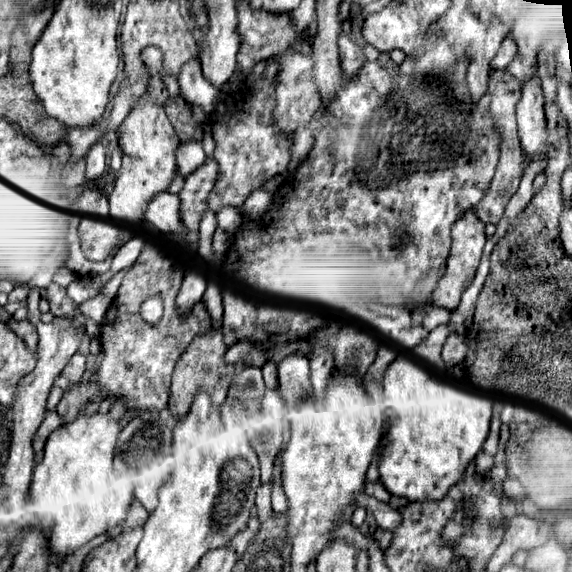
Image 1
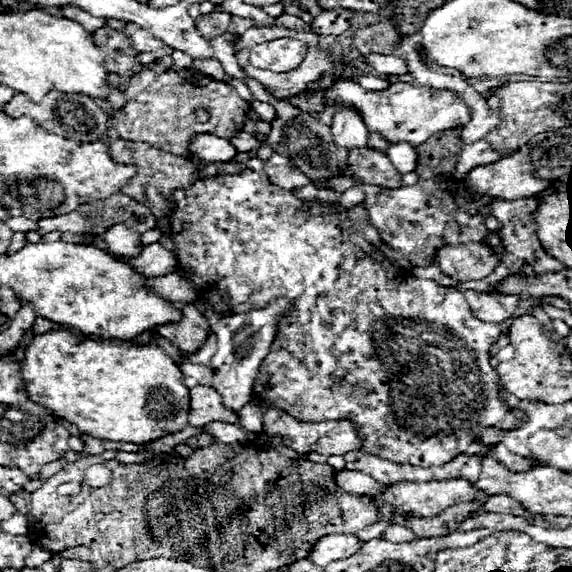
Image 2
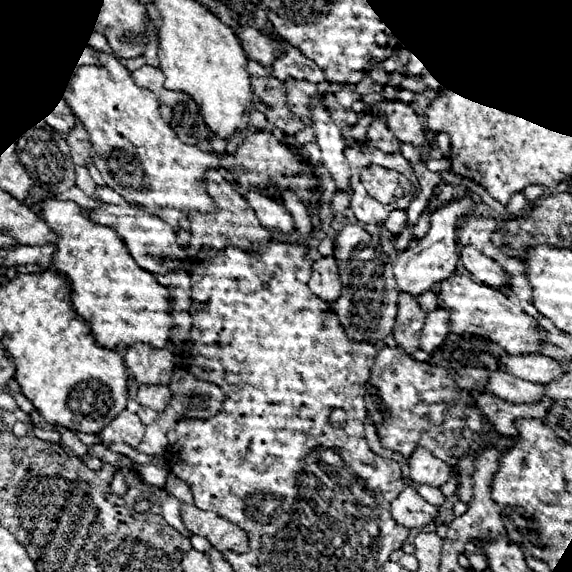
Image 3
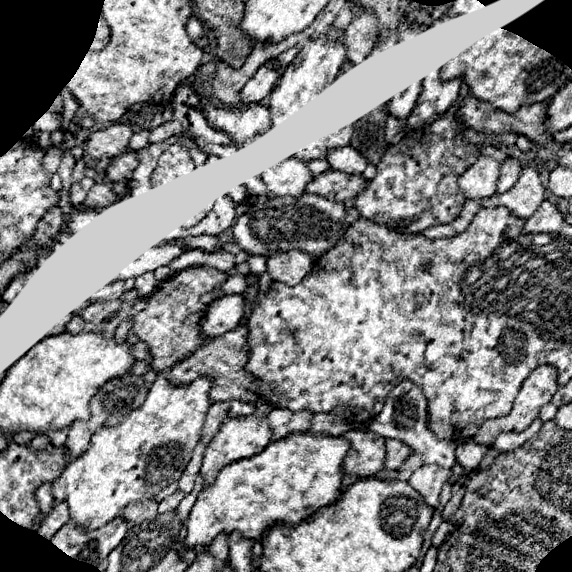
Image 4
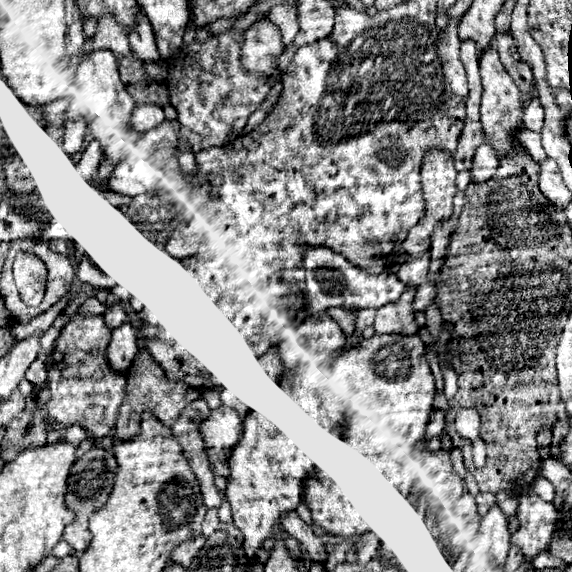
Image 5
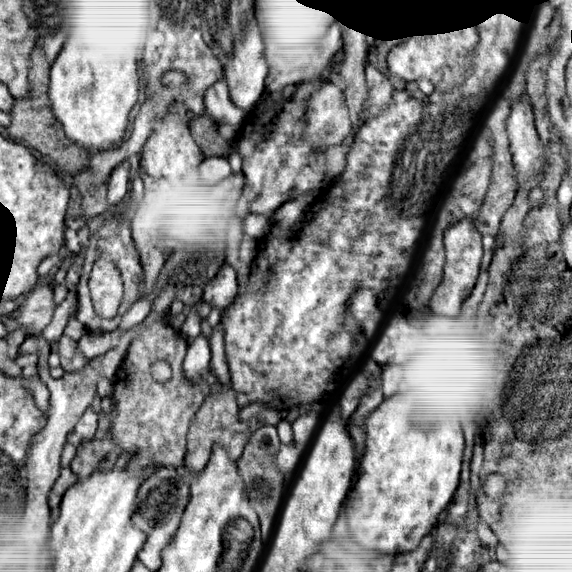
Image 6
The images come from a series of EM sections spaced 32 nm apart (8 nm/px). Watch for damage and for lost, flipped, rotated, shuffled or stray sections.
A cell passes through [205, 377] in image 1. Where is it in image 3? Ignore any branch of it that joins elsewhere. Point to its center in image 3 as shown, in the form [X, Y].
[233, 222]

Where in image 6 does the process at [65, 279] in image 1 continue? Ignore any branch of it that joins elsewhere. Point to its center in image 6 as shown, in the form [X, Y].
[76, 331]

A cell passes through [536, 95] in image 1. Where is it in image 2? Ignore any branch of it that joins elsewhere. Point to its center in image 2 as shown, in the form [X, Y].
[426, 498]

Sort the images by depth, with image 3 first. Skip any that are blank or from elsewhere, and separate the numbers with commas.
3, 4, 5, 2, 6, 1

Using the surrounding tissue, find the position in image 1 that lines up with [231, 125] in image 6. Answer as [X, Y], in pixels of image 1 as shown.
[204, 106]

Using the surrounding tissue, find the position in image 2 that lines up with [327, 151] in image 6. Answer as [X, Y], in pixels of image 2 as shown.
[432, 261]

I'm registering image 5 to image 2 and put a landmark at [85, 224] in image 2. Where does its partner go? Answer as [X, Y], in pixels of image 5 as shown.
[206, 462]

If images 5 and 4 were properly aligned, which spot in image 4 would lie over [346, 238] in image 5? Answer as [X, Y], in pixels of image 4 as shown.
[438, 388]

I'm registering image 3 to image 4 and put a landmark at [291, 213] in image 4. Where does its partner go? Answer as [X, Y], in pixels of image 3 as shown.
[375, 283]

